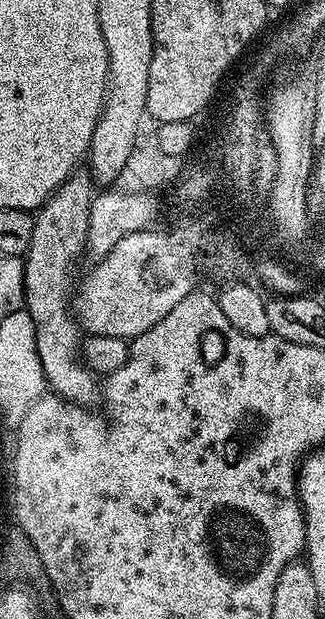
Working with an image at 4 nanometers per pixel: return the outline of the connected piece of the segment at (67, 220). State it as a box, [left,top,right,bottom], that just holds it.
[23,172,99,407]

